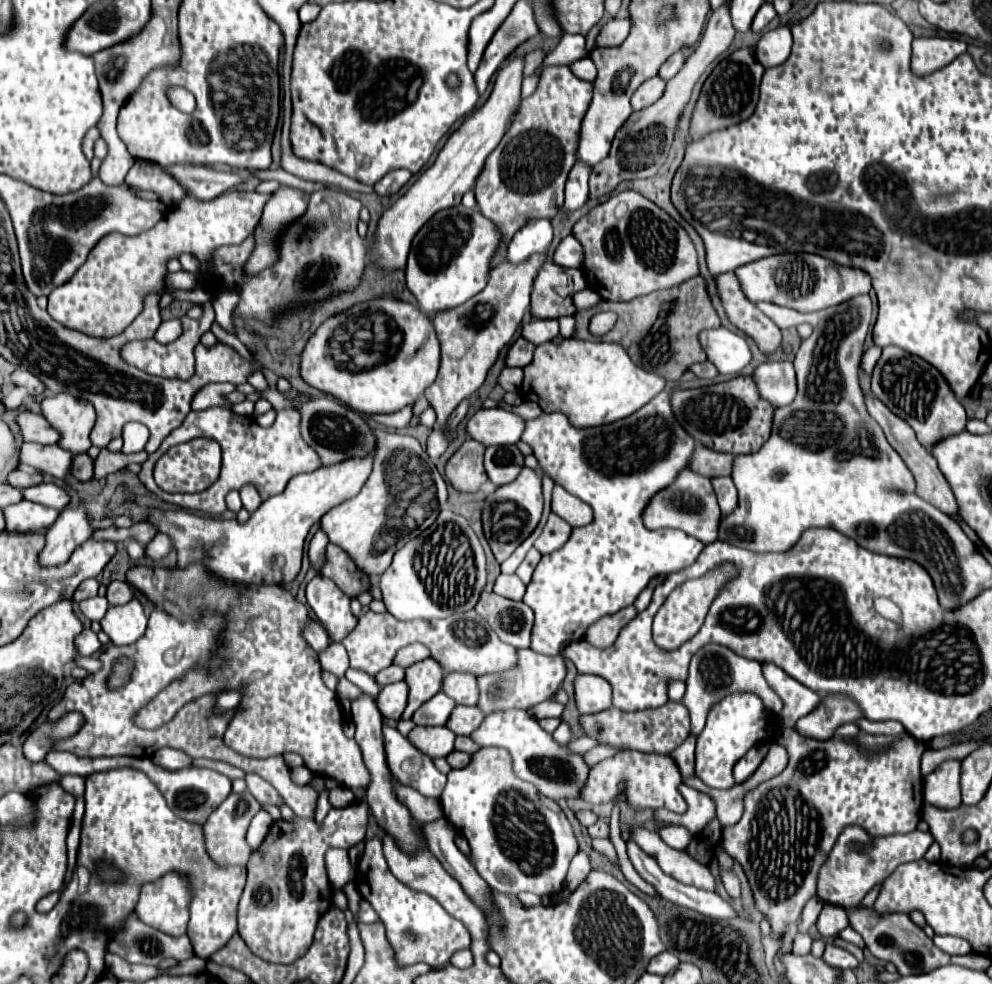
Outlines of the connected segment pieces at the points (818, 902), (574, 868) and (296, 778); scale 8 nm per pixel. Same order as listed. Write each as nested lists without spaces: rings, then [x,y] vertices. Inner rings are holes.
[[[814,895],[814,897],[806,903],[806,907],[804,907],[804,911],[802,911],[802,921],[800,921],[800,925],[798,925],[798,931],[806,933],[808,927],[816,923],[816,919],[818,919],[822,907],[824,907],[824,901],[822,901],[818,895]]]
[[[578,851],[576,853],[576,857],[572,859],[572,863],[570,863],[570,869],[568,869],[568,875],[566,875],[566,889],[576,889],[582,881],[584,881],[584,877],[590,873],[590,869],[592,869],[592,865],[590,865],[590,855],[586,853],[586,851]]]
[[[302,765],[302,767],[292,769],[292,771],[290,771],[290,777],[292,777],[292,781],[294,781],[296,785],[306,785],[306,783],[310,781],[310,777],[312,777],[312,771]]]

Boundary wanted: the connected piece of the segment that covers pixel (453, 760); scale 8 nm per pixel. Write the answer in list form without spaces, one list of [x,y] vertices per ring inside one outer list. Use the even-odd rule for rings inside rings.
[[[452,751],[452,753],[446,757],[446,761],[448,761],[454,769],[462,769],[462,767],[470,765],[472,755],[470,755],[470,753],[464,753],[464,751]]]

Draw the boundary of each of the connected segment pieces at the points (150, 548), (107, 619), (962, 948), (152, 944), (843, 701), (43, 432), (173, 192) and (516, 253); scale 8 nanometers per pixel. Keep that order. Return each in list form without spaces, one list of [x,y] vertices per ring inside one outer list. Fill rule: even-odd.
[[[158,533],[158,535],[154,537],[154,541],[150,541],[150,545],[146,545],[146,555],[148,555],[150,559],[154,559],[154,561],[164,559],[170,551],[172,551],[172,541],[170,541],[170,537],[164,535],[164,533]]]
[[[132,599],[122,607],[110,607],[100,625],[114,645],[130,645],[144,635],[146,621],[140,601]]]
[[[936,935],[934,945],[948,955],[968,955],[972,951],[970,943],[966,939],[952,937],[952,935]]]
[[[132,913],[126,921],[126,931],[120,931],[108,945],[110,953],[120,955],[128,963],[142,965],[160,965],[164,959],[190,959],[194,955],[188,935],[170,937],[154,927],[138,921],[136,913]]]
[[[826,695],[822,699],[822,705],[814,709],[810,715],[798,719],[796,731],[810,739],[830,739],[834,735],[834,729],[842,723],[852,723],[860,719],[862,713],[858,705],[842,695],[830,697]]]
[[[20,413],[18,425],[24,441],[34,441],[42,445],[56,445],[60,441],[60,433],[42,417],[34,413]]]
[[[136,161],[128,171],[126,183],[134,185],[138,191],[154,191],[162,197],[162,203],[178,203],[188,197],[188,191],[180,181],[176,181],[164,167],[150,161]]]
[[[536,219],[520,229],[510,247],[508,247],[508,261],[512,265],[520,265],[528,261],[532,255],[548,255],[552,243],[552,225],[548,219]]]

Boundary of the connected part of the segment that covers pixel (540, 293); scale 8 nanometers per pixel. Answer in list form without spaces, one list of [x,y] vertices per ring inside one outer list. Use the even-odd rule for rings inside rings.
[[[546,261],[534,279],[532,317],[558,319],[574,315],[576,307],[572,303],[572,295],[584,287],[586,279],[580,269],[566,269]]]

